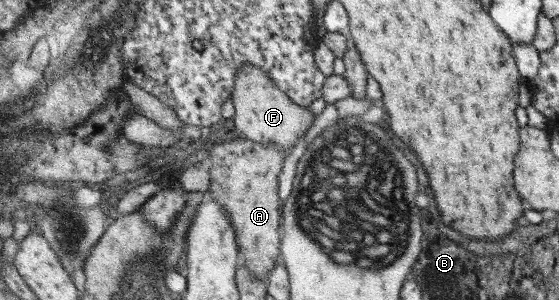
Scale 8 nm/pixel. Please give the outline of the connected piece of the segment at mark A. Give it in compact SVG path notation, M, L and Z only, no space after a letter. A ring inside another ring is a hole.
M237 134L236 139L214 145L210 158L210 189L206 194L218 199L234 223L240 256L255 277L266 279L281 259L283 203L278 194L278 178L284 168L286 150L274 143L260 144Z

